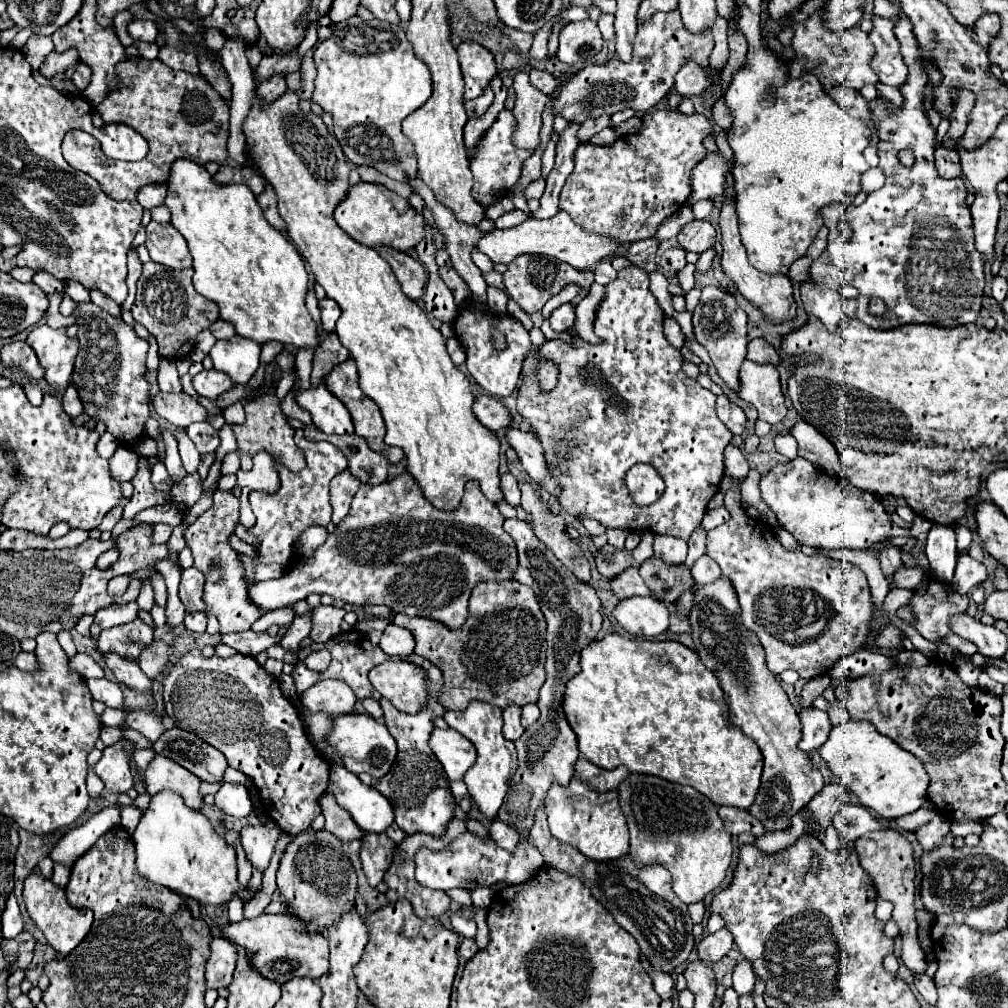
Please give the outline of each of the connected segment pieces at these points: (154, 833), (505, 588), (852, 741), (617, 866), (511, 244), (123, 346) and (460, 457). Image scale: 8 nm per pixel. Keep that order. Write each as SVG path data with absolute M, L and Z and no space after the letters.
M164 791L150 799L132 841L136 847L136 867L144 879L192 897L202 905L228 903L234 893L248 899L244 887L236 881L234 847L214 831L202 813L190 809L174 791Z
M482 581L470 597L470 613L462 631L450 631L438 621L394 615L394 623L406 627L416 639L416 655L430 659L444 671L444 697L440 703L446 709L462 711L468 701L480 699L504 709L508 703L536 703L538 691L544 685L544 635L546 619L534 591L518 581L494 583Z
M846 721L830 731L830 739L820 747L820 757L830 771L858 797L858 801L886 819L898 819L922 807L926 801L928 775L922 763L898 743L880 735L872 723Z
M538 809L534 815L534 827L530 829L528 841L542 853L546 865L560 869L572 877L578 877L592 891L596 901L600 901L614 917L614 921L624 927L640 945L640 951L648 957L648 961L660 969L672 973L680 963L684 963L694 949L692 937L692 919L688 913L688 905L678 899L670 885L670 873L656 867L638 867L630 857L620 857L608 863L596 863L574 847L552 839L552 833L546 823L544 809Z
M558 211L558 215L554 215L552 219L544 219L544 221L526 219L524 223L510 229L494 229L492 233L484 233L482 239L478 239L476 249L488 255L494 263L504 263L504 265L508 265L514 257L524 253L542 253L566 261L576 269L592 269L596 261L602 261L604 257L612 257L614 251L618 249L618 243L604 237L600 239L598 235L588 235L584 229L572 223L572 217L566 211Z
M64 295L60 313L68 317L74 311L78 313L76 323L80 327L80 353L76 357L72 385L78 389L80 401L84 403L84 413L90 419L102 421L106 431L112 433L120 443L134 447L144 437L144 425L150 419L152 409L150 383L146 379L148 341L140 339L122 319L104 313L94 303L76 303Z
M284 93L268 107L260 107L258 99L254 99L250 115L246 117L242 129L246 135L246 143L252 149L250 157L254 165L272 183L278 195L278 213L286 221L288 237L292 239L300 255L308 261L314 279L324 287L326 297L334 299L342 309L342 317L336 323L336 333L340 337L340 343L350 351L352 359L358 365L360 389L372 401L376 401L382 411L386 423L384 443L404 449L408 459L406 469L412 473L416 483L420 483L426 499L434 507L456 509L460 505L464 483L468 479L476 479L482 487L482 493L492 503L498 503L502 499L498 479L498 437L482 427L480 421L474 417L474 399L470 393L468 377L460 373L460 369L456 369L456 365L452 363L442 333L432 327L430 319L418 307L418 303L402 293L392 267L378 255L376 249L360 245L334 221L334 207L340 203L340 199L344 199L350 187L350 167L340 143L328 131L324 121L314 113L304 113L298 107L298 101L300 99L296 93Z

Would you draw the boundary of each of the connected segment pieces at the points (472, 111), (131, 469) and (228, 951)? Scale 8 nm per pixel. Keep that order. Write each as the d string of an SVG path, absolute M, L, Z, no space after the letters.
M486 87L484 95L480 95L478 99L472 99L472 101L464 101L468 117L478 117L478 115L482 115L482 113L484 113L484 111L490 107L490 103L492 103L492 97L494 97L492 89L490 89L490 87Z
M120 445L116 449L116 453L110 457L110 475L112 475L112 479L116 479L120 483L130 481L136 475L136 469L138 469L138 455L132 449Z
M214 937L210 941L210 951L212 953L206 963L206 985L212 989L228 987L232 981L232 973L236 969L238 951L230 941L222 937Z

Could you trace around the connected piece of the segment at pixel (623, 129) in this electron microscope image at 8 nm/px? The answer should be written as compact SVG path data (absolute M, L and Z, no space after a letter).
M632 117L632 119L624 121L622 125L618 125L618 127L614 127L614 129L616 129L616 133L620 133L622 137L626 137L626 135L638 133L642 127L644 127L644 121L642 121L640 117Z

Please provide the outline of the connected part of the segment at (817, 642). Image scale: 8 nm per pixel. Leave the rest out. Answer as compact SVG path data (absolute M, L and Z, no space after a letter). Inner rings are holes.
M740 493L724 495L730 521L708 531L706 553L730 579L742 609L742 623L756 633L774 675L794 669L800 677L820 677L834 663L862 647L874 615L866 575L852 563L786 551L766 523L746 515ZM824 667L826 671L814 671Z

